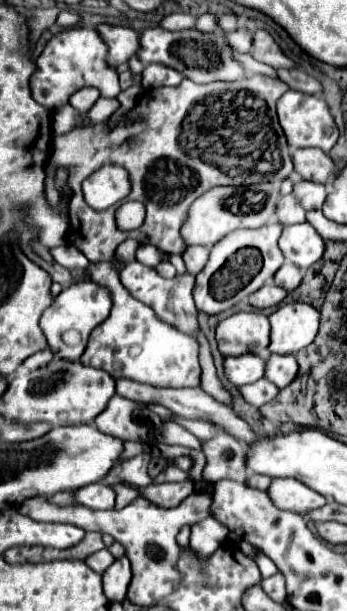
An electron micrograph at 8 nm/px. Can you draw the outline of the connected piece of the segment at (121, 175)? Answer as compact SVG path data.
M104 164L90 176L90 180L100 180L100 210L124 200L132 190L128 170L116 164Z

